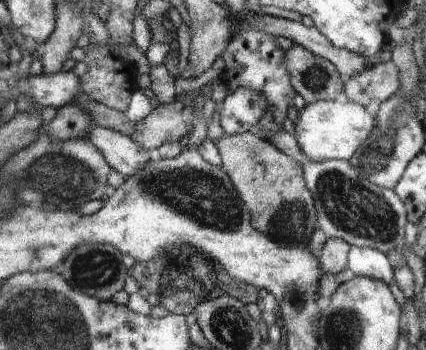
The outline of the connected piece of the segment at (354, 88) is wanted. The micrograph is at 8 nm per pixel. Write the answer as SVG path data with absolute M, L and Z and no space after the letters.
M390 58L352 75L346 82L343 93L352 103L363 105L382 103L392 97L400 87L400 71Z

